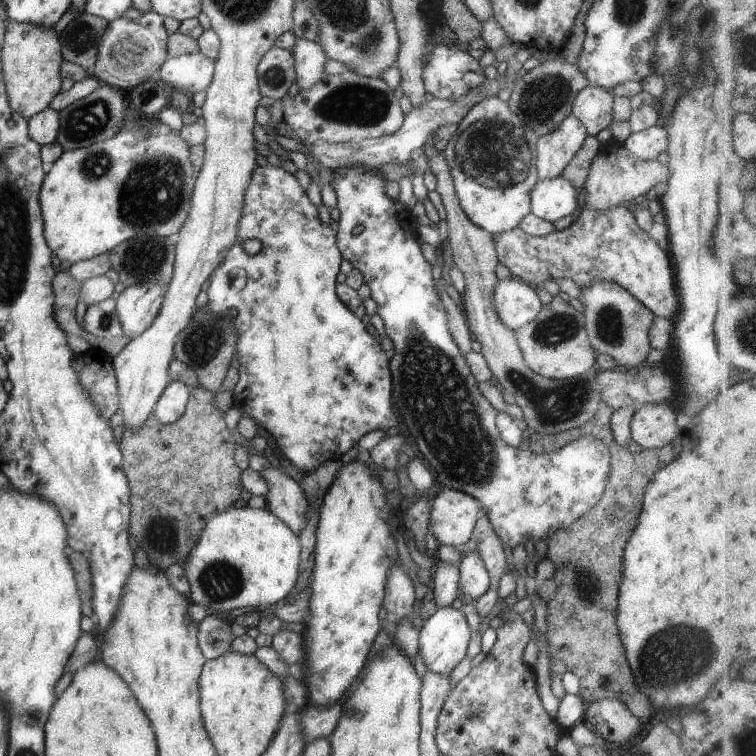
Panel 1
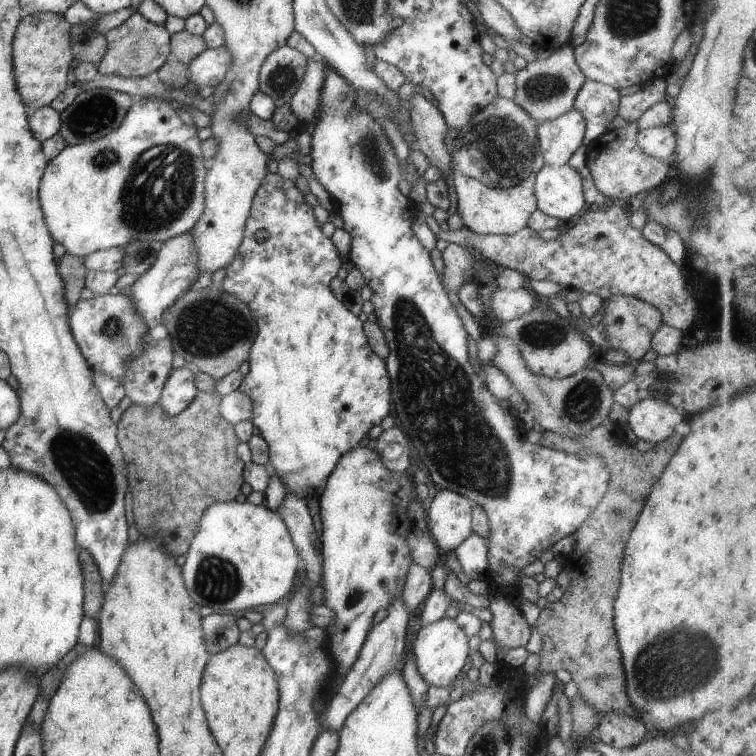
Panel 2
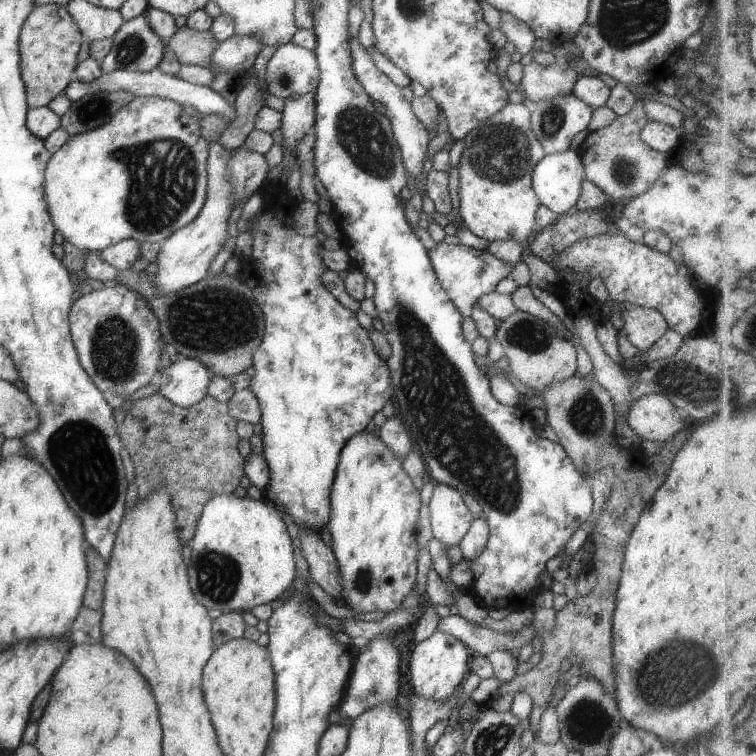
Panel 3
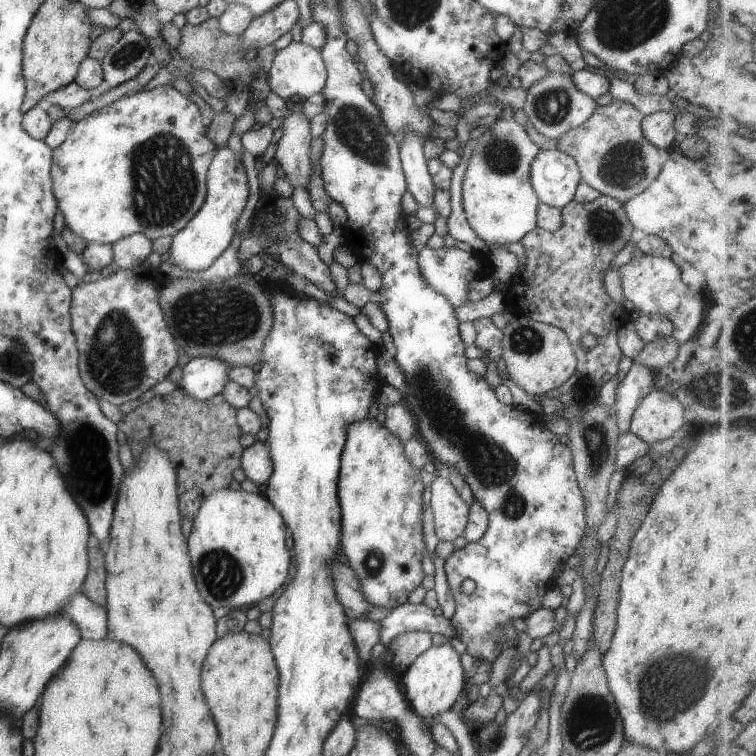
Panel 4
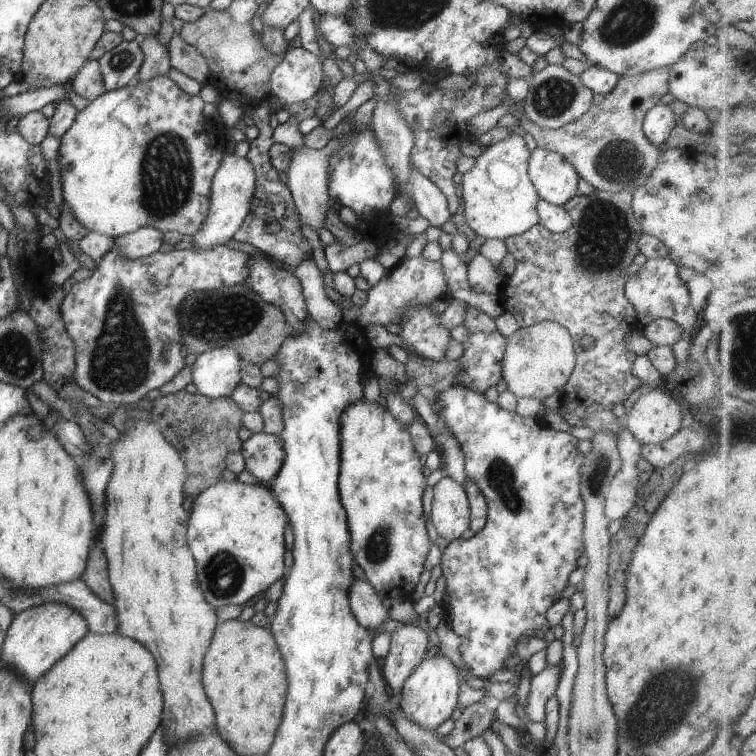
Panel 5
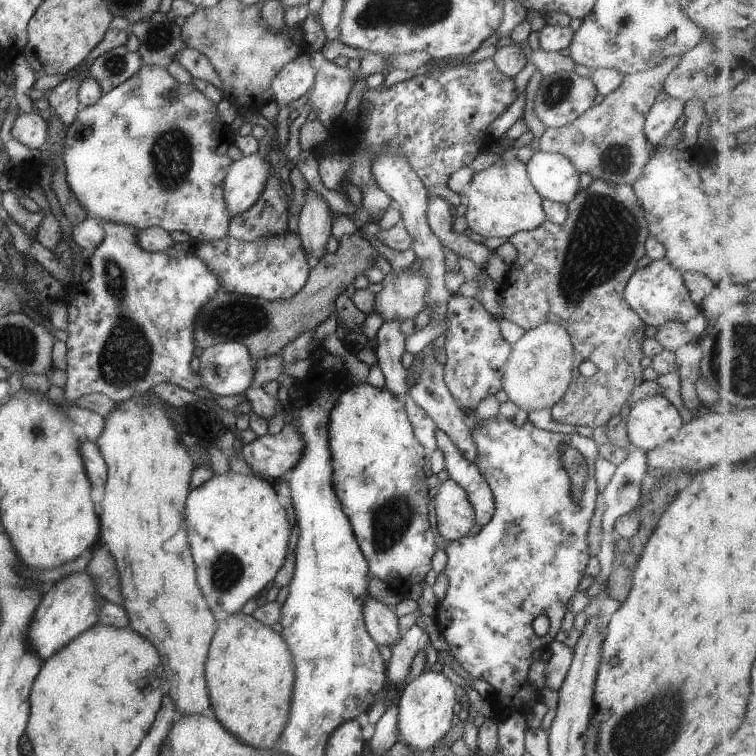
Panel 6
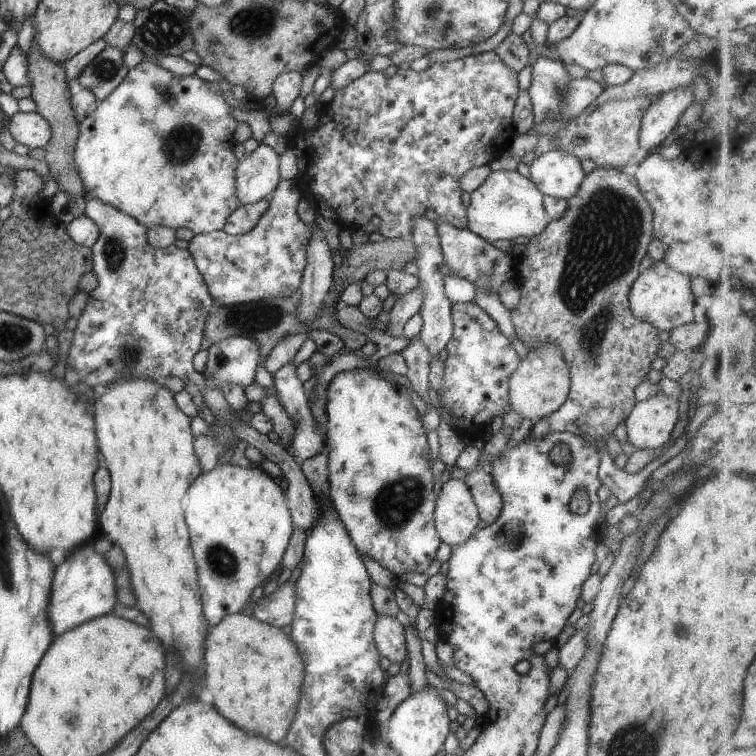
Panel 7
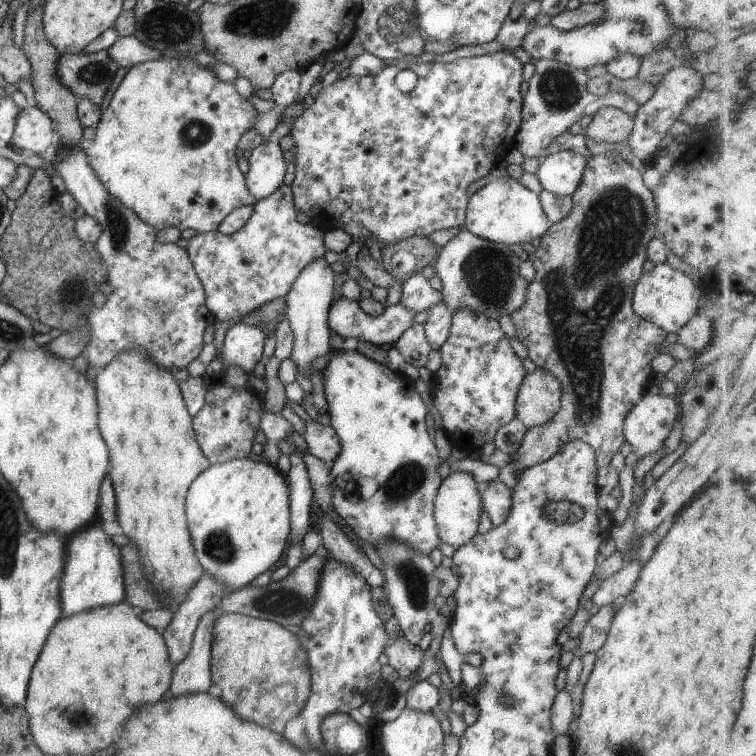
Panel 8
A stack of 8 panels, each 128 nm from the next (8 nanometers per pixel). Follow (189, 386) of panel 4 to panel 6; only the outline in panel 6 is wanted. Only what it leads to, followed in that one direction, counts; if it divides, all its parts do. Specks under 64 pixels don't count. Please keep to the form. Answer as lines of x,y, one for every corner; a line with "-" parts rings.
224,341
205,347
199,354
199,368
196,372
201,386
213,396
233,396
247,390
252,384
254,366
249,350
239,342

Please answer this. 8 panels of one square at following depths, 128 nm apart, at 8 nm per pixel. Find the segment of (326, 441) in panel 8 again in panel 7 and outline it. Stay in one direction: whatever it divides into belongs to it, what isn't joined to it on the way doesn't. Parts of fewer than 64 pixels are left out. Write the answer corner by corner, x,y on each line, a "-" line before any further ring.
286,362
283,366
280,366
273,374
273,386
275,387
275,394
277,399
281,402
283,410
287,412
287,416
290,416
295,430
293,431
293,440
291,440
291,454
298,463
303,460
317,456
323,445
325,444
325,430
323,426
317,424
309,412
308,401
306,398
308,385
305,385
297,378
295,374
296,366
293,366
293,362

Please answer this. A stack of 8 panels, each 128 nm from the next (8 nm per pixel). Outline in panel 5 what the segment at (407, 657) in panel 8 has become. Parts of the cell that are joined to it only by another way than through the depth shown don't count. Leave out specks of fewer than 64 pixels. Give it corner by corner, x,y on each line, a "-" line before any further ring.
353,579
347,600
357,624
371,634
389,620
387,610
381,606
381,599
367,581

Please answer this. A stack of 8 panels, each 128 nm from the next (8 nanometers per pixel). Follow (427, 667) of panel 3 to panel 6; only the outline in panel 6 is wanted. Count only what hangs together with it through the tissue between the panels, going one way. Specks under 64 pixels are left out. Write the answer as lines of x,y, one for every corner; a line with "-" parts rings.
422,671
419,676
415,676
401,690
397,700
397,740
417,752
433,748
452,727
451,716
453,716
453,706
455,706
455,687
443,673

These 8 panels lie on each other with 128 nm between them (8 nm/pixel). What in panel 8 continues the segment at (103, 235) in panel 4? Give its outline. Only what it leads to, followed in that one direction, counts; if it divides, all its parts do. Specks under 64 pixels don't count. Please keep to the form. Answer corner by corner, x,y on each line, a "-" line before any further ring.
174,55
171,58
161,57
159,60
141,62
128,67
117,88
111,94
109,104
101,112
97,124
93,125
95,132
91,136
89,148
85,148
84,152
89,166
93,168
93,172
97,174
97,180
103,184
103,188
109,192
109,196
119,200
129,210
133,210
139,220
142,220
145,224
149,224
157,231
165,227
175,227
180,231
189,228
189,230
195,230
198,233
215,231
219,222
223,220
224,216
227,216
228,212
240,206
253,206
256,203
255,198
247,192
244,175
237,169
237,159
235,157
235,144
237,144
241,134
251,128
255,114
257,114
257,110
248,101
248,97
243,98
241,94
235,92
233,82
220,81
213,74
213,70
201,64
195,64
193,57
187,55
181,57

